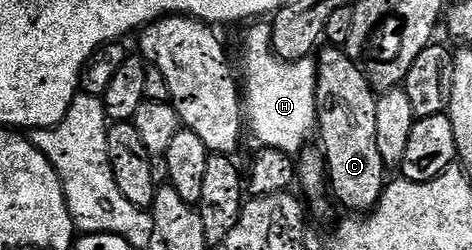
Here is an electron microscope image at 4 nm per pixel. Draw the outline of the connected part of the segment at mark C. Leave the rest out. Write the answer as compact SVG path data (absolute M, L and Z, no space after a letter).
M322 47L317 50L318 86L316 87L316 107L318 108L317 132L322 133L321 152L326 159L328 185L335 197L346 211L370 211L382 198L382 191L388 184L387 166L380 159L380 147L376 147L376 107L378 97L370 86L369 76L364 72L357 60L346 54L342 47Z

